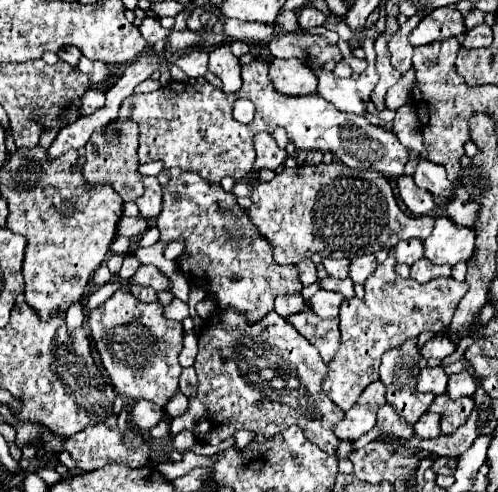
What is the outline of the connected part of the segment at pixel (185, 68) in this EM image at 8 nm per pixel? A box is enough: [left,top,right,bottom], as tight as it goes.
[174,50,208,78]

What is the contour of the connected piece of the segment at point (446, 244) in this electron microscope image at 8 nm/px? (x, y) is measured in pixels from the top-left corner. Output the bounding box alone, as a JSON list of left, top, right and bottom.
[424,218,476,264]

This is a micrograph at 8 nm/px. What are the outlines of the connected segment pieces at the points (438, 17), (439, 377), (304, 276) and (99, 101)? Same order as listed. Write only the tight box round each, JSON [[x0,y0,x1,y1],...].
[[408,6,466,46],[418,366,448,394],[296,260,318,286],[80,90,104,116]]

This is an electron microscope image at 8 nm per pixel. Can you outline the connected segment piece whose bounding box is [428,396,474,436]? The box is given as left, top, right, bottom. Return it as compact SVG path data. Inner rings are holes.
M436 396L428 412L438 412L440 414L440 432L444 436L456 432L458 426L462 426L468 420L468 414L472 412L474 400L472 398L460 398L460 400L450 400L448 396Z

